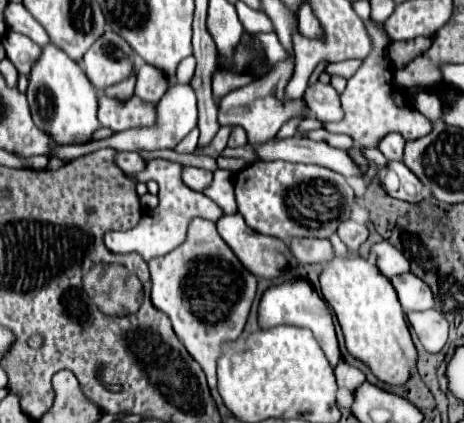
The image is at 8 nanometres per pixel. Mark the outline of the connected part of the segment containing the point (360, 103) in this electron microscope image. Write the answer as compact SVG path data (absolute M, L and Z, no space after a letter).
M366 19L364 27L372 40L372 50L368 57L364 57L360 69L348 79L347 87L340 96L341 105L344 107L344 119L338 123L324 123L324 127L332 133L350 135L360 147L378 147L378 143L388 133L400 133L406 141L414 141L428 135L432 123L420 111L412 107L400 109L392 101L394 66L389 56L391 38L372 19Z

